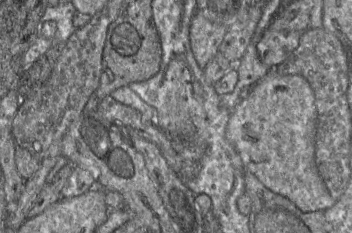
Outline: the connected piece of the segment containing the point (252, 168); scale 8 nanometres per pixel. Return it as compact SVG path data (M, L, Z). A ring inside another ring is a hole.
M270 70L247 99L231 112L226 135L244 167L267 188L286 197L300 211L325 211L336 199L326 188L315 163L317 110L314 92L300 75L281 75Z

